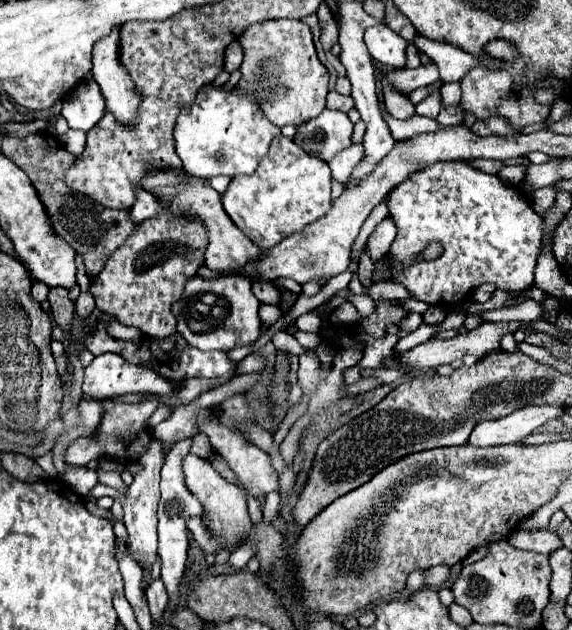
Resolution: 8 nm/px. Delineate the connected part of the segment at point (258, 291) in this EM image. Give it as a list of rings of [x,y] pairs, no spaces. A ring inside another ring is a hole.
[[[253,282],[253,294],[263,304],[279,304],[279,292],[273,284],[267,282]]]

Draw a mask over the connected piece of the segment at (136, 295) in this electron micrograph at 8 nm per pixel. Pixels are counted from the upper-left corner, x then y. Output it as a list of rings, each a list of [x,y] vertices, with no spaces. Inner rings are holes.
[[[161,204],[161,212],[155,218],[145,220],[133,234],[119,246],[101,274],[91,282],[91,294],[97,310],[113,316],[121,324],[135,326],[145,336],[169,338],[175,334],[175,316],[171,306],[183,294],[185,282],[197,274],[205,254],[205,226],[173,216],[169,208]]]

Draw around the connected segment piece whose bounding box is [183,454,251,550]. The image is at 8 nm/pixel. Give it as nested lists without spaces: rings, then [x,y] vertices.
[[[187,454],[183,460],[183,472],[185,472],[185,484],[187,488],[201,500],[203,504],[203,520],[209,526],[209,530],[221,540],[223,548],[233,550],[241,544],[247,530],[251,528],[251,520],[247,514],[245,504],[245,492],[233,484],[227,484],[211,466],[207,458],[199,458],[195,454]]]

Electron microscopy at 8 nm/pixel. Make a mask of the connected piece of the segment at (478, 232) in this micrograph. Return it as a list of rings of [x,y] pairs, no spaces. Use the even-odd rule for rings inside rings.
[[[443,160],[409,174],[387,194],[385,200],[389,206],[389,218],[393,218],[397,226],[397,236],[389,250],[395,266],[401,268],[395,282],[403,284],[413,298],[427,304],[459,304],[473,288],[485,282],[511,292],[533,286],[533,270],[543,238],[543,218],[533,212],[525,192],[505,184],[499,176],[473,168],[469,160]],[[429,242],[443,244],[443,254],[435,260],[417,262],[417,254],[423,252]]]

